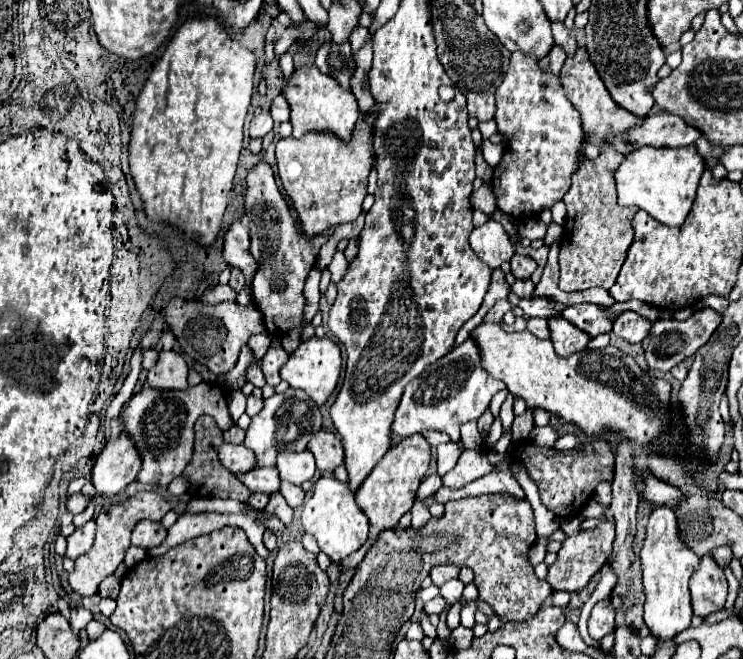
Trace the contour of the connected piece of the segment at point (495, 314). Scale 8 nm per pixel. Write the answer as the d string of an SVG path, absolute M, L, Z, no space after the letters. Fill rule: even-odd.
M504 298L504 300L498 300L498 302L488 310L488 314L486 314L484 320L488 320L488 322L502 322L502 316L504 316L508 310L512 310L510 302L508 302L506 298Z

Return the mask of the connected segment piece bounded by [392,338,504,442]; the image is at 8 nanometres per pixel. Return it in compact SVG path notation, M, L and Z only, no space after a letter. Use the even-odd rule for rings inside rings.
M466 340L454 350L450 350L444 358L432 362L424 374L408 382L400 406L396 408L394 422L392 422L392 434L400 438L408 438L416 432L424 430L438 430L446 432L452 442L458 442L460 438L460 426L470 420L478 420L484 410L488 410L492 396L504 390L504 382L492 378L482 366L480 366L480 352L474 344L474 340Z

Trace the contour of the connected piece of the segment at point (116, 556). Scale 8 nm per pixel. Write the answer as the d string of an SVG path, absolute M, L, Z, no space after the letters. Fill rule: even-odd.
M138 492L124 502L102 508L96 518L98 528L96 528L96 540L94 540L92 548L74 560L74 572L68 574L68 584L72 586L72 590L78 592L80 596L94 596L98 592L98 582L102 582L106 576L114 574L118 564L124 560L126 551L131 546L130 538L134 524L138 524L144 518L162 520L162 516L168 510L172 510L172 504L158 492Z

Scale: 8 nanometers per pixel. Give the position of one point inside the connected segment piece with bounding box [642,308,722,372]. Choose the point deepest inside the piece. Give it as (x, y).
(670, 342)

